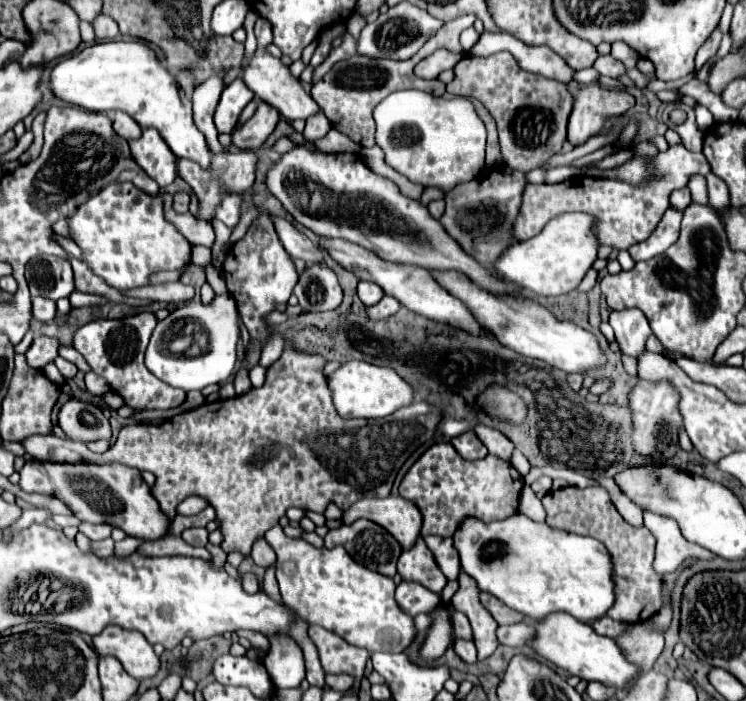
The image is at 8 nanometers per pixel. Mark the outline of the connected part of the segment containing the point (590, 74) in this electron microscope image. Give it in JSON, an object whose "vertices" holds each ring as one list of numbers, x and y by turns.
{"vertices":[[591,67,576,71,573,76,573,80,581,82,581,84,591,84,591,82,597,82,597,76,600,76,600,74]]}

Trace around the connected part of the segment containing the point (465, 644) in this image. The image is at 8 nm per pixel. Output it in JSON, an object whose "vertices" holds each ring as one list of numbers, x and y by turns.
{"vertices":[[455,638,455,640,453,640,453,648,455,648,455,652,459,654,459,658,465,660,465,662,469,662,469,664,473,664,473,662,477,660,477,650,475,650,473,640]]}

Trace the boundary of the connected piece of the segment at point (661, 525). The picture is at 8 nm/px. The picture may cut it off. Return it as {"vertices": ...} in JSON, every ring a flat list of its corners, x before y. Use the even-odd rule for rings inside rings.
{"vertices":[[643,510,643,520,645,520,643,524,657,538,657,554,655,554,653,566,659,574,673,572,679,566,679,562,683,562,683,558,687,558,687,554,695,554,697,558,705,558,707,562,711,562,715,558,709,550,687,542,681,536,679,524,673,518]]}

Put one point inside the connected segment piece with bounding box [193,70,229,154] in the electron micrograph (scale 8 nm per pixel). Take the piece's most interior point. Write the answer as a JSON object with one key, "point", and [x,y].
{"point":[206,95]}

